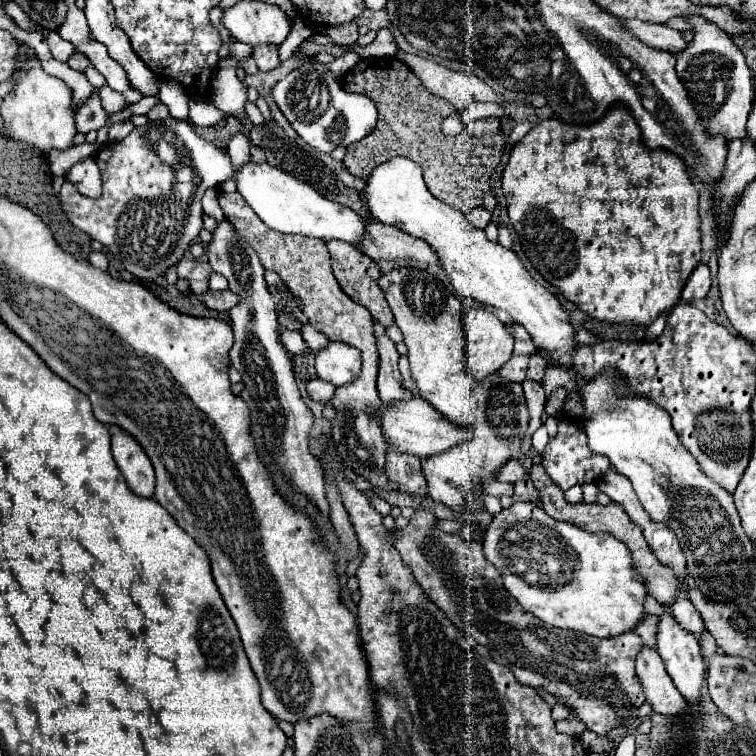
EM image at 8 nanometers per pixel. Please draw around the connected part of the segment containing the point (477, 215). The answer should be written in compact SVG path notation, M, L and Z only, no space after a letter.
M474 208L474 210L470 212L468 220L470 220L470 224L472 224L474 228L484 230L484 228L490 224L490 212L488 212L486 208Z

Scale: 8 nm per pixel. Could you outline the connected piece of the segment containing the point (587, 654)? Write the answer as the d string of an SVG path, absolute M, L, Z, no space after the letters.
M414 508L410 522L394 532L394 548L412 570L416 584L448 620L486 646L496 664L512 668L512 674L524 686L544 690L566 708L572 708L588 730L608 734L618 726L638 728L638 708L646 702L646 696L634 666L644 640L636 632L602 640L536 620L508 596L498 568L482 552L482 540L460 540L458 534L436 528L436 520L434 512Z

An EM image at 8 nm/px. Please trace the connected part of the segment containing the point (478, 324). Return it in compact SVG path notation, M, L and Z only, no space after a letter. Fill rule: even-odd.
M478 308L478 310L470 310L464 316L464 338L466 338L466 370L478 382L498 372L512 356L514 338L506 332L504 324L490 310Z

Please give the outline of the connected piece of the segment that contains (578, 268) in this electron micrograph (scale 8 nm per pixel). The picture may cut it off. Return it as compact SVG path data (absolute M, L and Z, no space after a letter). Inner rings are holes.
M612 108L594 126L574 126L554 118L534 126L510 150L502 192L532 266L568 302L598 322L650 326L660 314L672 312L682 286L700 264L698 190L676 154L642 146L640 128L626 108Z

